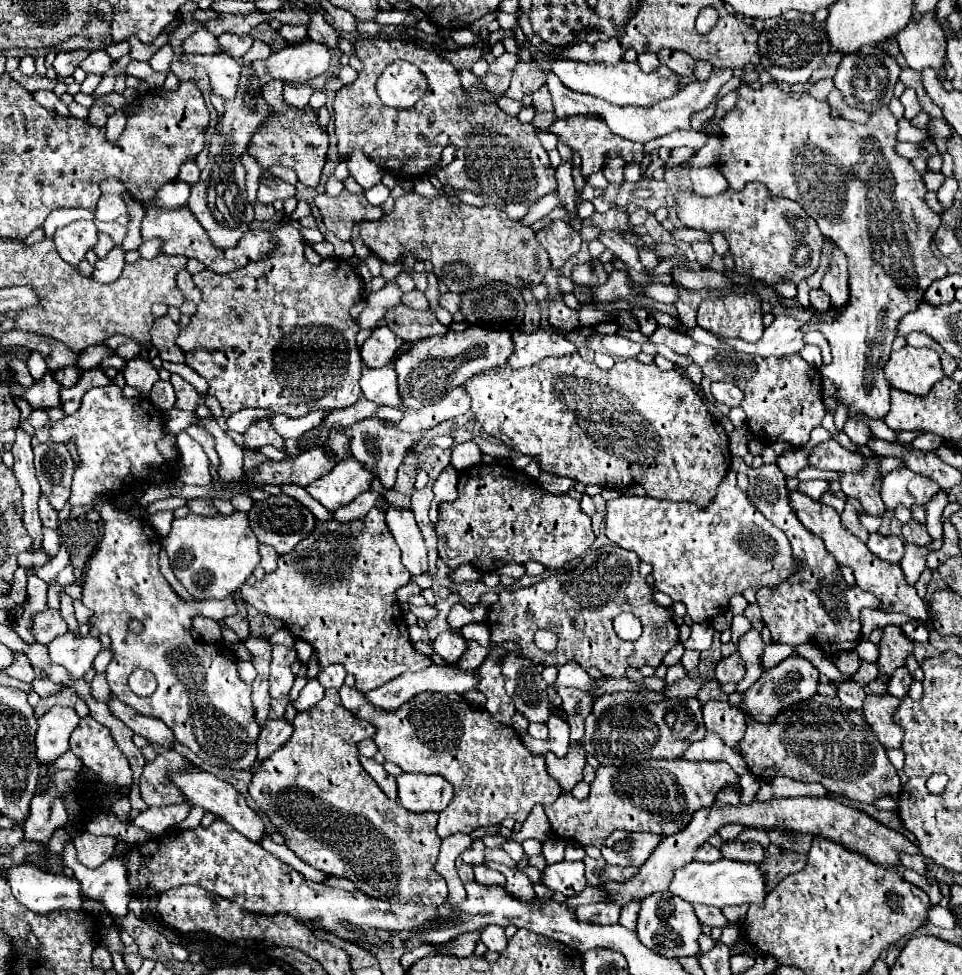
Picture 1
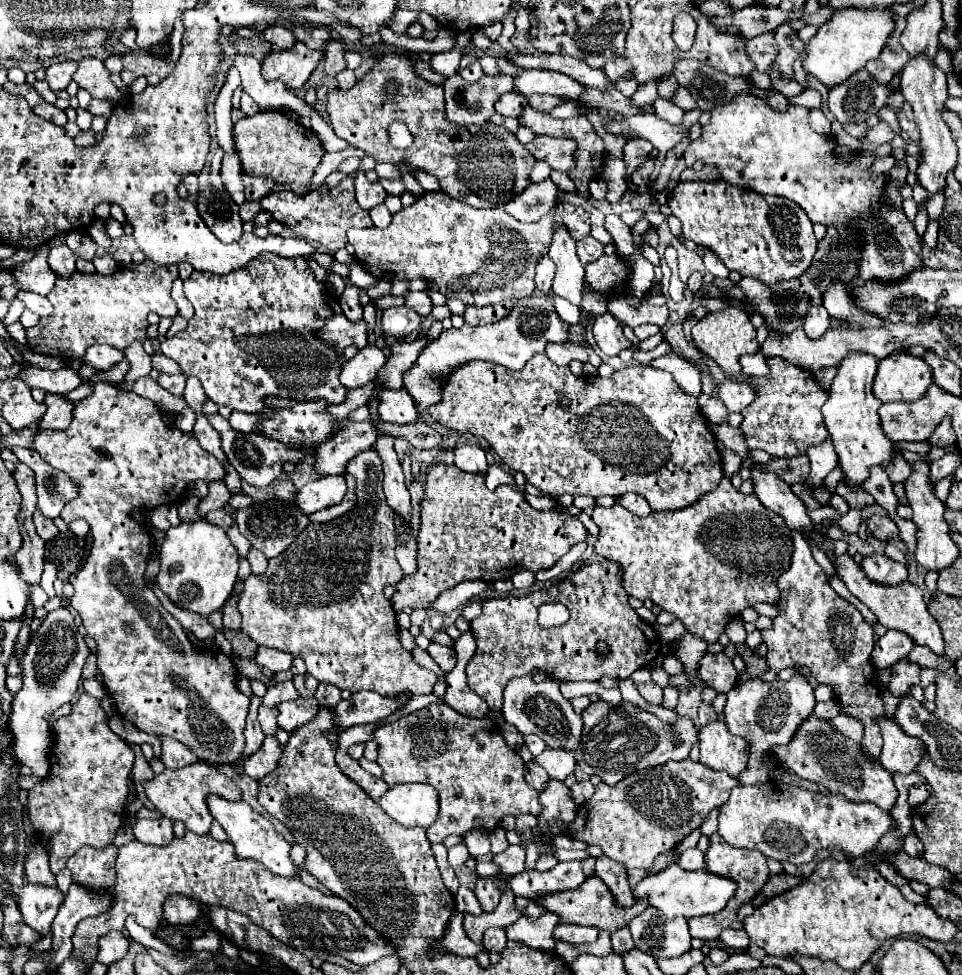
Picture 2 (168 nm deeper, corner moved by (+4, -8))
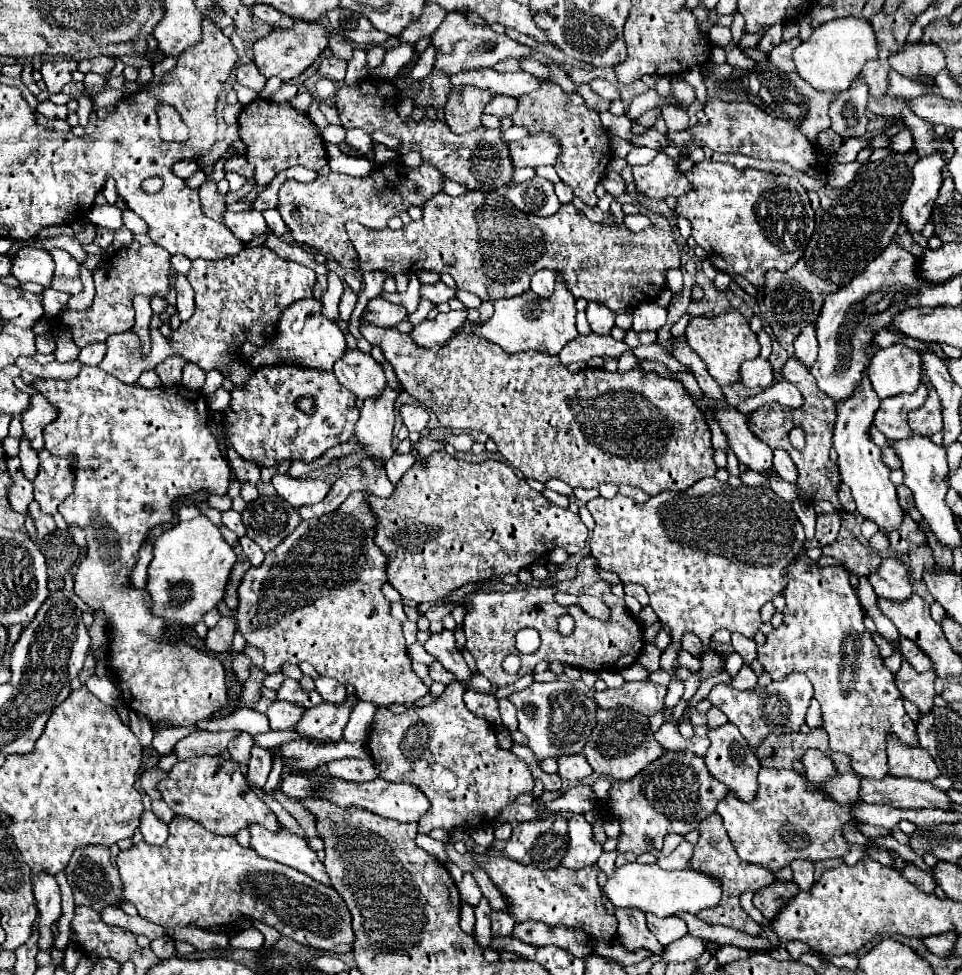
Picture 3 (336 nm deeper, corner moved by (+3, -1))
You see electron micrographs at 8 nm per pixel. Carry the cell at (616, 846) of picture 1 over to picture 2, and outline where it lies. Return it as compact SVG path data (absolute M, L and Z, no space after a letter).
M600 856L596 858L596 876L600 876L608 884L608 888L612 890L620 906L634 904L634 898L628 886L628 874L622 864L618 864L616 860L610 860L608 856Z

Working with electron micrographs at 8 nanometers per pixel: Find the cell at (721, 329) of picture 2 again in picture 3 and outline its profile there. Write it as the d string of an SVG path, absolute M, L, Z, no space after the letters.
M729 309L723 315L717 317L693 317L685 329L685 337L689 347L703 359L707 365L709 375L717 381L717 385L735 385L741 383L741 373L739 367L747 359L755 359L759 355L759 343L757 335L749 329L747 319L735 311Z

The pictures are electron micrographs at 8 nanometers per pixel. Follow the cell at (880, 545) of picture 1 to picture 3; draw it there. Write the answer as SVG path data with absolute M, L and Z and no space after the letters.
M883 559L877 573L869 575L875 593L887 601L905 601L911 597L907 569L899 559Z

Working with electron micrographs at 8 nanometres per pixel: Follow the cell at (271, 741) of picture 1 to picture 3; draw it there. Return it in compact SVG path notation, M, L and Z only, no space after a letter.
M253 747L251 749L251 761L249 761L249 771L247 771L247 783L249 787L263 787L267 781L267 775L273 767L273 757L269 753L269 749L261 749L261 747Z

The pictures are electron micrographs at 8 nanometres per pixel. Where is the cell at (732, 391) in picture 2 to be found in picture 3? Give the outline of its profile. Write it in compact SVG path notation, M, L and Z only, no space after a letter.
M761 357L745 361L741 365L741 381L747 387L771 387L775 381L775 373L773 373L773 365Z

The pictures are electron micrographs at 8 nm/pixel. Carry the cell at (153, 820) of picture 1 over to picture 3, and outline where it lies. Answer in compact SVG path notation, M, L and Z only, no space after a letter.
M143 811L139 829L143 833L143 839L151 845L163 845L167 841L167 823L159 821L153 811Z

